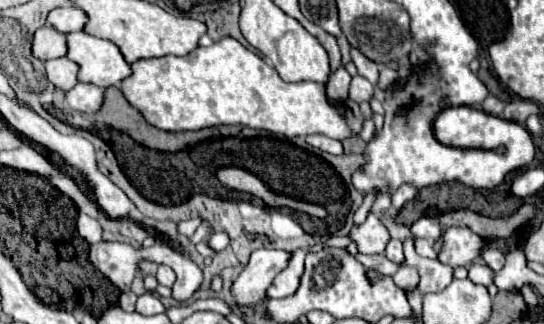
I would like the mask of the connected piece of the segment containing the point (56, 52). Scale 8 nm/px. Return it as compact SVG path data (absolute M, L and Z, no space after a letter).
M53 27L37 29L31 41L31 53L33 57L41 61L63 57L65 55L65 35L59 31L53 31Z

